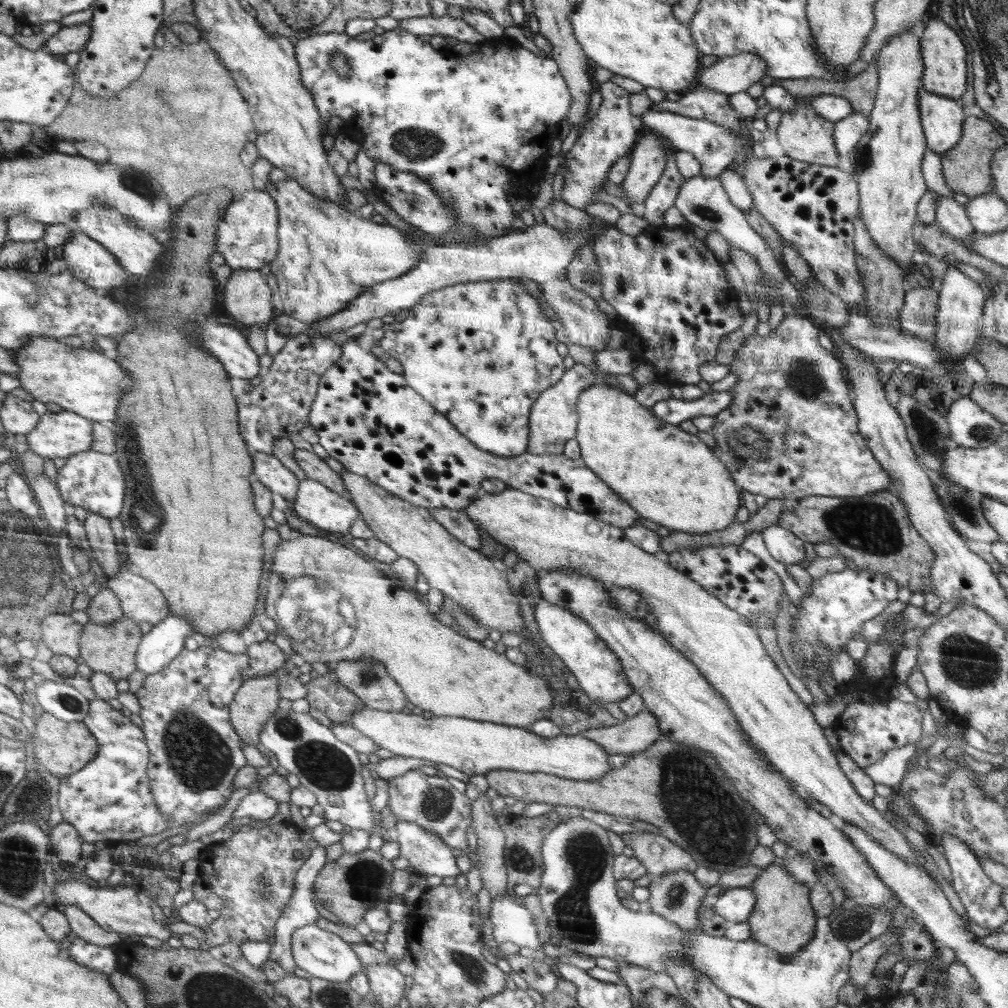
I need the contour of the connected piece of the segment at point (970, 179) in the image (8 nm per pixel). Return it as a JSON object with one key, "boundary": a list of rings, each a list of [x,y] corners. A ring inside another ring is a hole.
{"boundary":[[[966,117],[961,141],[940,155],[948,188],[954,193],[965,194],[970,198],[991,192],[994,186],[994,176],[992,176],[994,154],[1004,146],[1006,146],[1004,138],[996,132],[992,124],[980,118]]]}

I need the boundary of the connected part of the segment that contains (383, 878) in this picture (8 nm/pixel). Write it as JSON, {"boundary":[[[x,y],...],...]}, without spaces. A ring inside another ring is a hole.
{"boundary":[[[368,848],[354,854],[344,851],[337,860],[327,862],[320,869],[313,892],[322,907],[338,917],[339,922],[354,926],[364,920],[367,910],[378,906],[378,902],[389,902],[392,894],[390,881],[394,871],[391,861],[380,856],[377,850]]]}

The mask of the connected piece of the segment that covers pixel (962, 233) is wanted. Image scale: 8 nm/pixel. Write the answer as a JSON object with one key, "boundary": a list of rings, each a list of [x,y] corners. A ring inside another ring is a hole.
{"boundary":[[[942,195],[937,197],[935,223],[958,240],[971,239],[976,232],[973,224],[970,223],[970,216],[966,215],[965,206],[953,198]]]}

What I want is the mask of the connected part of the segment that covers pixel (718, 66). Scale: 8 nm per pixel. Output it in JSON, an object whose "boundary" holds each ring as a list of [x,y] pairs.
{"boundary":[[[749,52],[721,57],[702,69],[695,87],[711,88],[728,95],[741,93],[765,76],[766,67],[763,58]]]}

